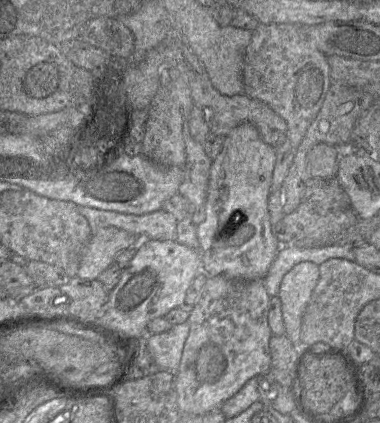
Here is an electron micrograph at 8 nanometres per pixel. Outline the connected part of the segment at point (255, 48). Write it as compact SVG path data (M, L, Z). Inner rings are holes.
M260 23L243 58L244 94L263 101L281 116L288 126L287 138L275 148L276 163L272 191L280 190L294 161L294 157L309 126L318 115L326 94L332 85L328 57L305 36L305 24Z

